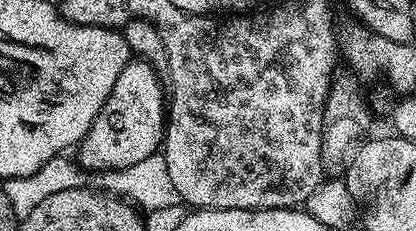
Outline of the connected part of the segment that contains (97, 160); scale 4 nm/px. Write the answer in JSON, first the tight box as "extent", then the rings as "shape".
{"extent":[78,58,166,173],"shape":[[[133,58],[118,74],[110,98],[102,106],[98,118],[78,145],[79,167],[93,173],[109,172],[111,168],[134,166],[142,158],[157,155],[166,127],[166,92],[160,89],[161,73],[145,60]]]}

